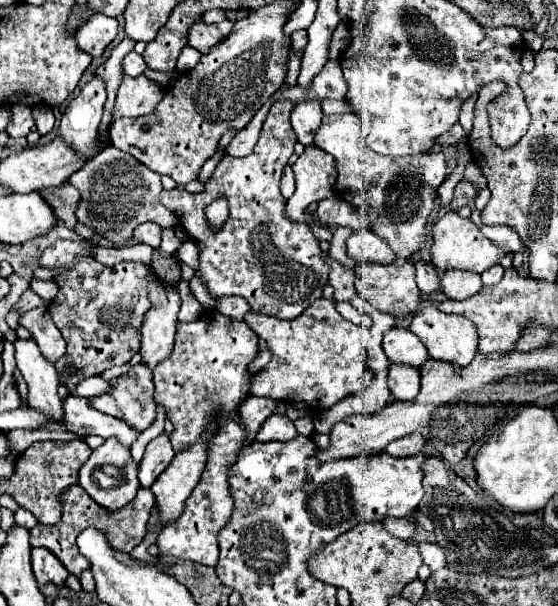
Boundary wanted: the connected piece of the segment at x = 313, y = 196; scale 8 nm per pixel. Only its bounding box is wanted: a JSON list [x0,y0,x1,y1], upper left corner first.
[287,146,337,241]

